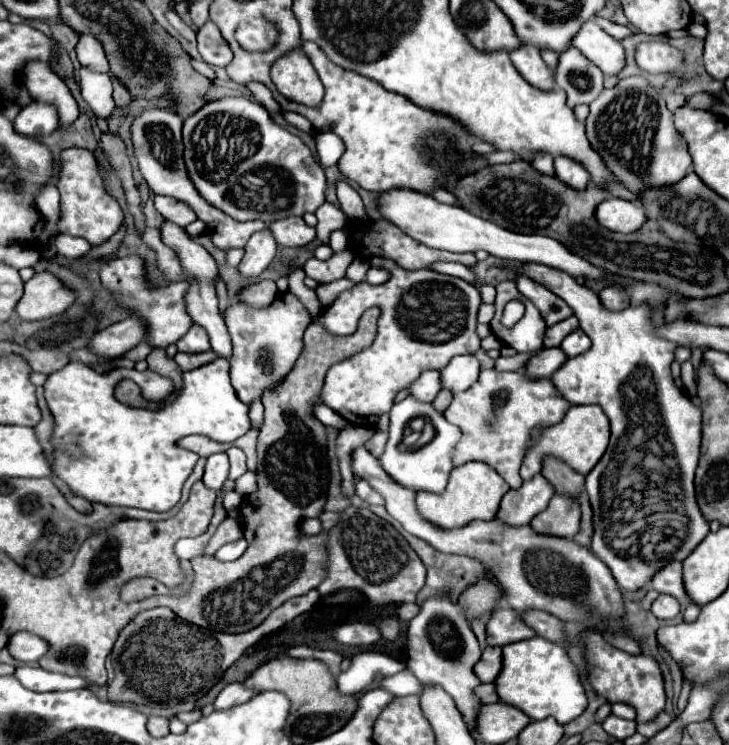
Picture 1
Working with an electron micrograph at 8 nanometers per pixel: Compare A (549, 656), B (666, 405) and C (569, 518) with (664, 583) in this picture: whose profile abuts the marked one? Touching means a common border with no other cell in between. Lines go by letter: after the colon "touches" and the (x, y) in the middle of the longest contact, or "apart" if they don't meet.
A: apart
B: touches (664, 566)
C: apart

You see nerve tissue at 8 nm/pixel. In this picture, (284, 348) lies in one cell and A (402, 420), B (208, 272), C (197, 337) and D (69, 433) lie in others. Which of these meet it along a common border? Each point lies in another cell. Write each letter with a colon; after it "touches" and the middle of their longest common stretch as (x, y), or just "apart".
A: apart
B: touches (229, 335)
C: apart
D: touches (233, 386)

